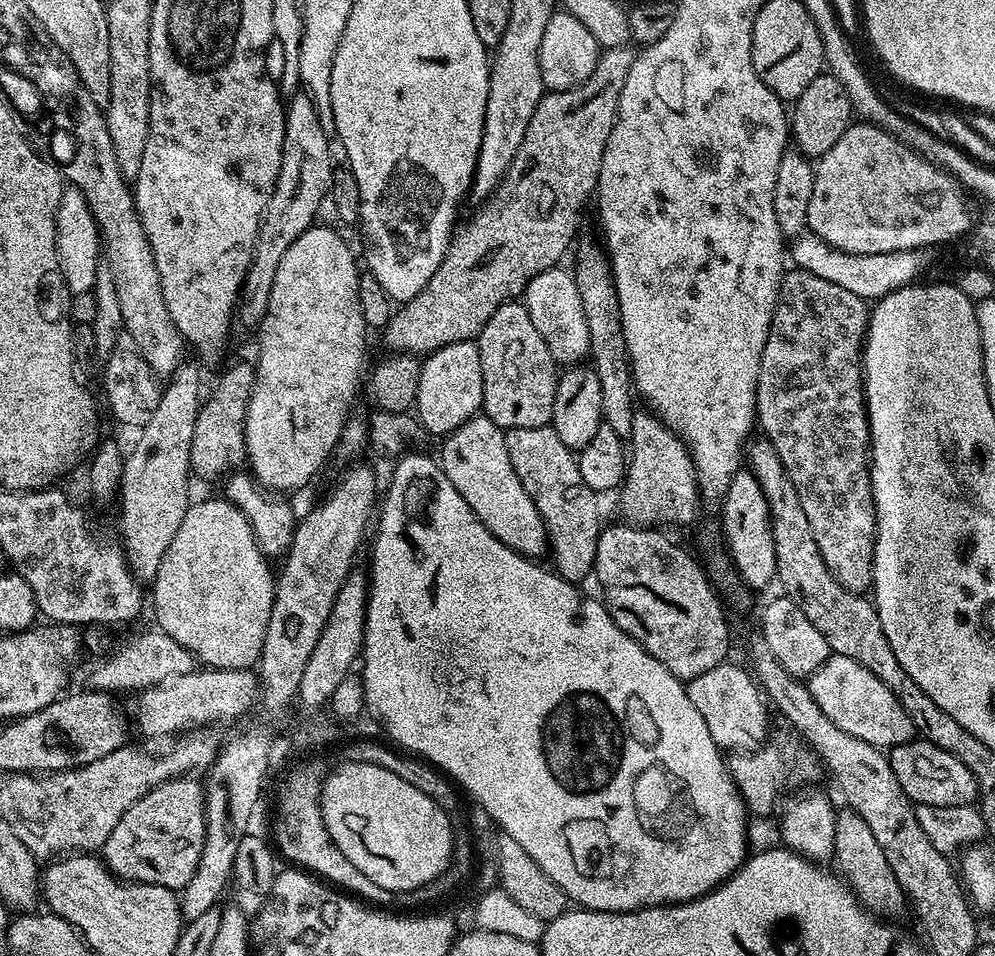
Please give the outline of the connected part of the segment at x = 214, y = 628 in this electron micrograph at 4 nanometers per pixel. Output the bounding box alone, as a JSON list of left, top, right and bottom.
[150,498,276,672]

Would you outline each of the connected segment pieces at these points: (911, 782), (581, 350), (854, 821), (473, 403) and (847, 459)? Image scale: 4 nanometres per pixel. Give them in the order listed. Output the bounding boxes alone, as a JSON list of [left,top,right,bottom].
[[887,738,978,806],[522,266,590,368],[834,806,906,917],[414,340,483,438],[756,267,876,593]]

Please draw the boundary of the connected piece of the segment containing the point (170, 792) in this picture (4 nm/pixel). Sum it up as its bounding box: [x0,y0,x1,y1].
[102,779,206,890]

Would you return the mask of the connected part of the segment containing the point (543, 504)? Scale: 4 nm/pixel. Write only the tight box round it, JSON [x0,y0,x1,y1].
[505,426,602,582]

